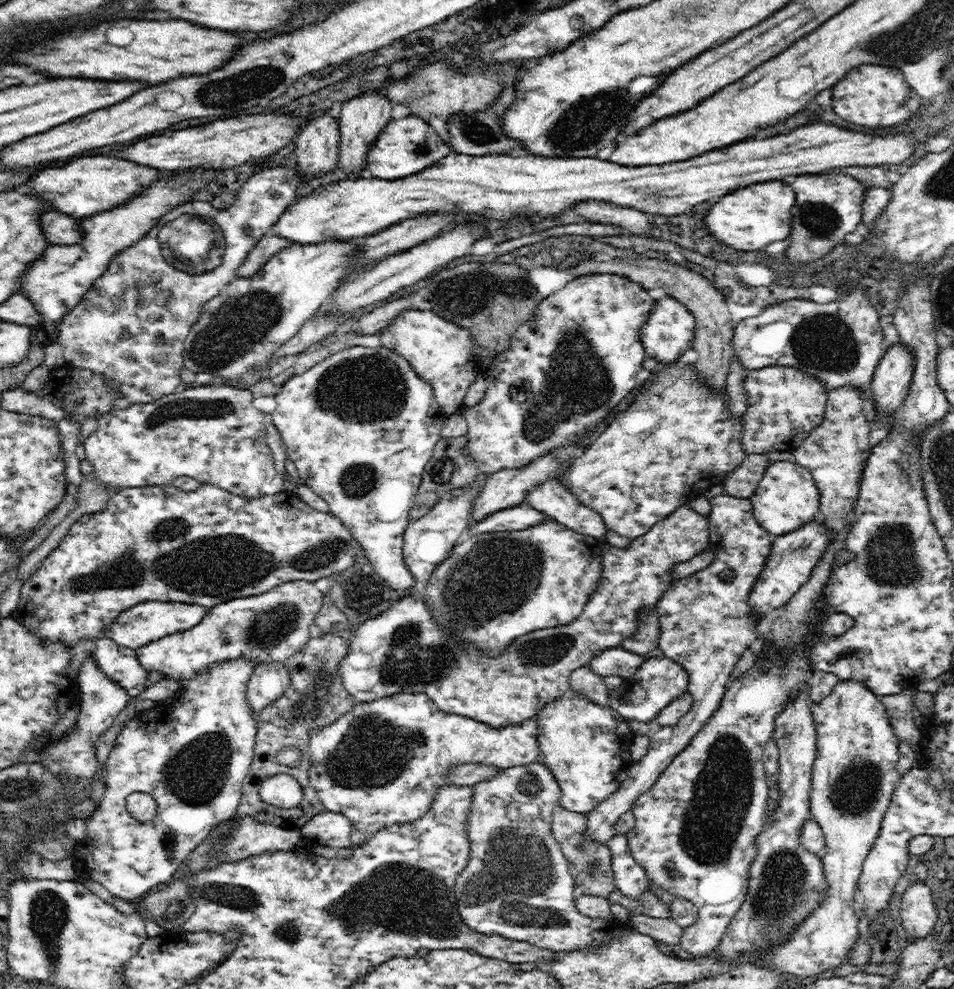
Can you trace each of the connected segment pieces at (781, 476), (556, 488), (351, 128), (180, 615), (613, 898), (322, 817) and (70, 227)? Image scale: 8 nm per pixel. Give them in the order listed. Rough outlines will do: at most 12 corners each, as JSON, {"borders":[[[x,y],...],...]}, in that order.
{"borders":[[[771,463],[749,500],[770,538],[820,515],[812,473]],[[548,478],[526,503],[566,528],[602,540],[596,510]],[[380,90],[343,102],[339,168],[362,177],[368,150],[392,120]],[[159,600],[121,612],[103,630],[136,650],[196,626],[206,608]],[[617,888],[609,904],[621,904],[630,914],[671,917],[671,908],[646,890],[630,899]],[[322,811],[302,828],[320,846],[348,848],[352,823]],[[48,212],[42,230],[50,244],[78,244],[82,226],[72,216]]]}

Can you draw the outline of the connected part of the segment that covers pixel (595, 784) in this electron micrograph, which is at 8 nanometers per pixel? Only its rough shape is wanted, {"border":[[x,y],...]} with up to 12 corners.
{"border":[[565,693],[537,717],[559,804],[590,812],[627,779],[635,734]]}

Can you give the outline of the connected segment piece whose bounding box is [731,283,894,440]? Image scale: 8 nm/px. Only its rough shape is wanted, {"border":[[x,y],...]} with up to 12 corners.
{"border":[[856,283],[824,305],[770,305],[737,324],[746,375],[782,365],[864,399],[883,357],[880,316]]}

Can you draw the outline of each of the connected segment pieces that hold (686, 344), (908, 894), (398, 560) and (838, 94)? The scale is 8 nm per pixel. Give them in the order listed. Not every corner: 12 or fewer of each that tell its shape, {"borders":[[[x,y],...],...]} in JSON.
{"borders":[[[672,296],[640,328],[644,352],[672,364],[690,350],[694,315]],[[912,883],[901,896],[903,943],[937,932],[932,889]],[[382,345],[288,379],[273,424],[390,588],[447,417]],[[850,70],[834,112],[868,128],[900,125],[922,104],[900,70]]]}

